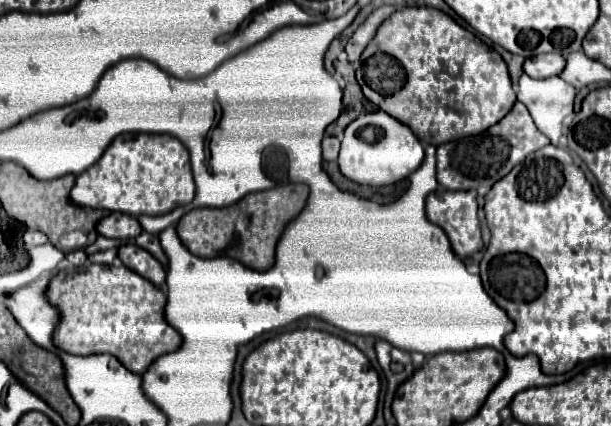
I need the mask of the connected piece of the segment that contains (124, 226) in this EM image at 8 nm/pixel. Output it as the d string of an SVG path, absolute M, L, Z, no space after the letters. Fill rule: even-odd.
M109 213L97 223L97 231L109 239L133 239L141 233L141 225L131 215Z

